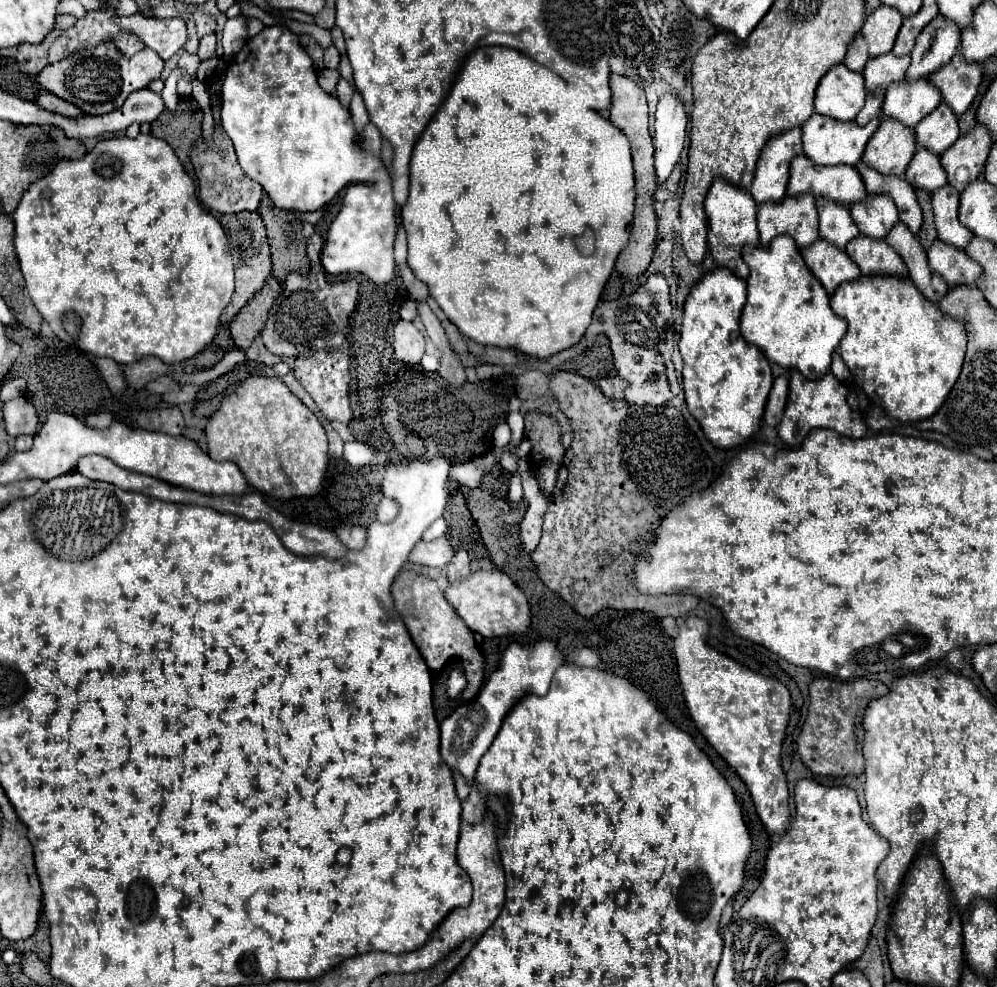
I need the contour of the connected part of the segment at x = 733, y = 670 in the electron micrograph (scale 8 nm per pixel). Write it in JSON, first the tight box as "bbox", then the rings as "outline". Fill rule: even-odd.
{"bbox":[675,617,791,835],"outline":[[[687,617],[683,625],[677,627],[675,643],[675,659],[677,659],[677,673],[679,683],[683,689],[683,699],[689,709],[691,719],[695,721],[699,733],[707,739],[707,743],[719,751],[719,755],[737,771],[737,775],[745,781],[751,799],[755,803],[757,815],[763,821],[769,835],[785,835],[791,819],[789,809],[789,789],[787,779],[781,764],[782,745],[785,739],[785,727],[789,723],[791,713],[791,699],[789,691],[783,683],[777,679],[763,677],[761,673],[755,673],[741,663],[733,661],[731,657],[719,653],[717,649],[707,645],[707,631],[709,623],[701,617]]]}

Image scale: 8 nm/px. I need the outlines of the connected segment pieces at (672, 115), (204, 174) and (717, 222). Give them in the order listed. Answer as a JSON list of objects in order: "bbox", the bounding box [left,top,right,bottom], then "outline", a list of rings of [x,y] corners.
[{"bbox":[655,95,687,185],"outline":[[[675,95],[661,97],[655,111],[655,177],[663,185],[679,161],[685,143],[687,113]]]},{"bbox":[191,127,263,213],"outline":[[[217,127],[213,133],[215,143],[207,145],[205,141],[197,143],[197,149],[191,153],[191,161],[199,179],[199,199],[205,207],[219,213],[239,213],[239,211],[255,211],[259,207],[263,189],[257,181],[251,181],[241,165],[237,163],[237,155],[233,151],[231,141],[227,141],[225,133]]]},{"bbox":[705,179,759,279],"outline":[[[715,179],[707,197],[705,197],[705,213],[709,221],[709,251],[717,263],[717,267],[729,269],[733,275],[747,279],[749,269],[741,259],[741,249],[745,245],[759,245],[759,231],[755,225],[755,215],[757,215],[757,205],[753,197],[737,187],[731,187],[731,183],[723,179]]]}]

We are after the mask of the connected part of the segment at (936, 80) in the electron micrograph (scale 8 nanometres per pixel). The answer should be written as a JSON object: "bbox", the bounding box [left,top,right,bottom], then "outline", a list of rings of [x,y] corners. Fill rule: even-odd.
{"bbox":[929,53,981,115],"outline":[[[959,53],[951,59],[951,65],[939,69],[939,73],[929,77],[929,83],[935,85],[941,93],[941,103],[945,103],[955,115],[963,115],[977,95],[981,83],[979,65],[963,65]]]}

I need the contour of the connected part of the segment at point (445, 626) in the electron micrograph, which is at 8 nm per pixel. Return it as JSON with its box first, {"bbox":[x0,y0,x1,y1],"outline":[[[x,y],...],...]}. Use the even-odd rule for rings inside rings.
{"bbox":[391,571,483,701],"outline":[[[401,571],[391,585],[391,597],[395,601],[397,613],[401,615],[413,643],[421,651],[427,665],[433,671],[441,671],[449,659],[459,657],[463,661],[463,669],[465,669],[465,677],[467,677],[467,687],[463,689],[461,697],[463,697],[463,701],[469,701],[471,697],[475,697],[475,693],[479,691],[481,681],[483,681],[483,657],[475,645],[473,633],[467,629],[467,625],[463,625],[461,617],[447,603],[445,595],[437,587],[437,583],[415,571]]]}

